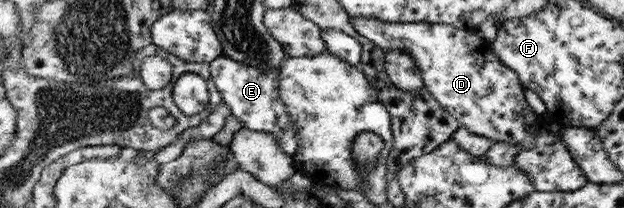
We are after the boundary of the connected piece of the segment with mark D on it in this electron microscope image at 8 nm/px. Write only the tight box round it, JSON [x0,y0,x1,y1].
[350,17,589,192]

